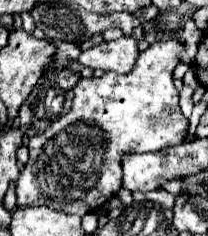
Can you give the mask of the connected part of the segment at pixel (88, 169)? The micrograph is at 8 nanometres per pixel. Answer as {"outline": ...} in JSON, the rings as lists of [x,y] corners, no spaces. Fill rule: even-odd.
{"outline":[[[179,40],[155,42],[143,50],[127,74],[113,70],[103,72],[99,78],[81,78],[75,86],[75,98],[71,110],[55,120],[45,132],[29,138],[29,160],[23,166],[17,180],[17,204],[19,206],[47,206],[67,214],[85,216],[95,208],[101,208],[121,188],[121,156],[127,152],[157,152],[165,146],[185,142],[189,120],[181,114],[179,92],[173,86],[173,70],[179,64],[179,52],[185,50]],[[79,186],[87,186],[87,194],[79,198]]]}

